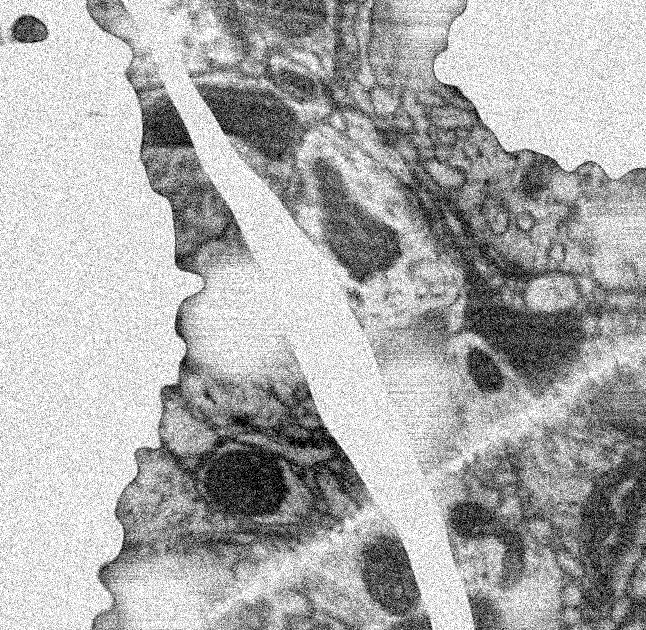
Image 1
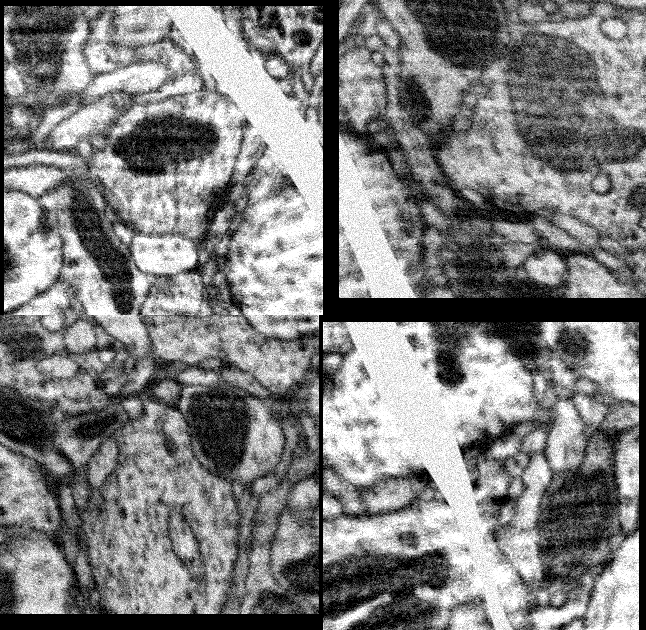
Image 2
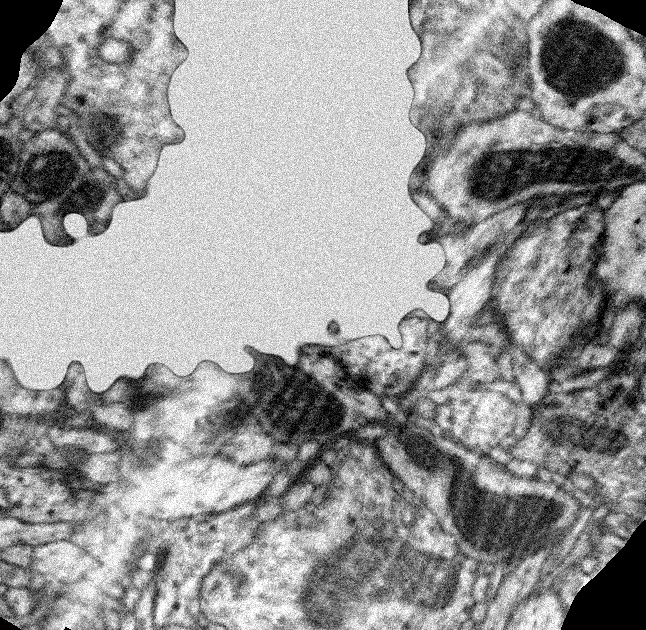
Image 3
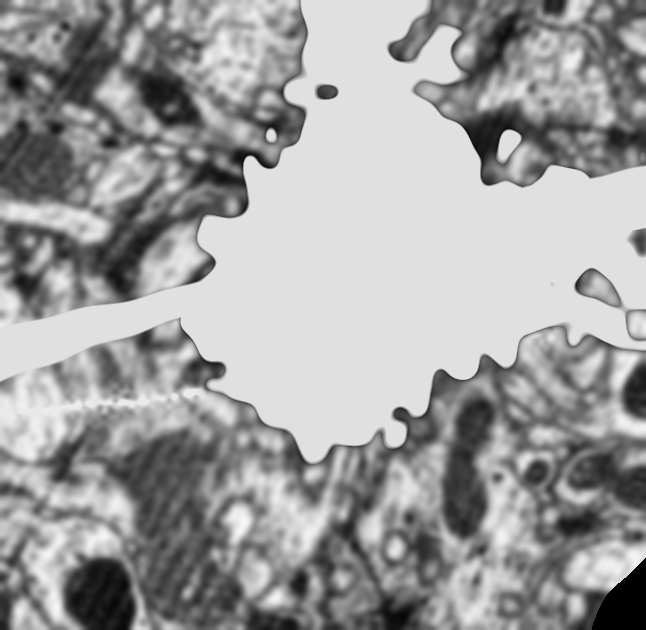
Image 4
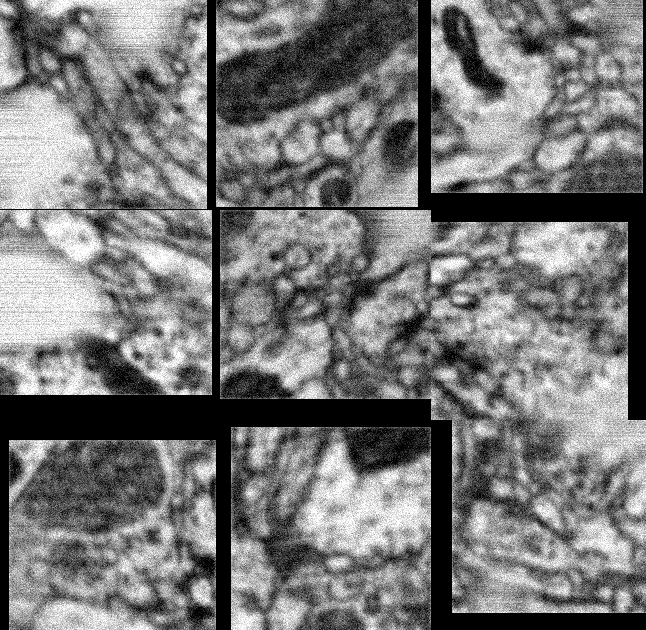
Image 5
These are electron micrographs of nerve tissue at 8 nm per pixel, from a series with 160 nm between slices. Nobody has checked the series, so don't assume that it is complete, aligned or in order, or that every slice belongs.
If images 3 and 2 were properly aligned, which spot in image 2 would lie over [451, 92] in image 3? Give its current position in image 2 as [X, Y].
[80, 320]

